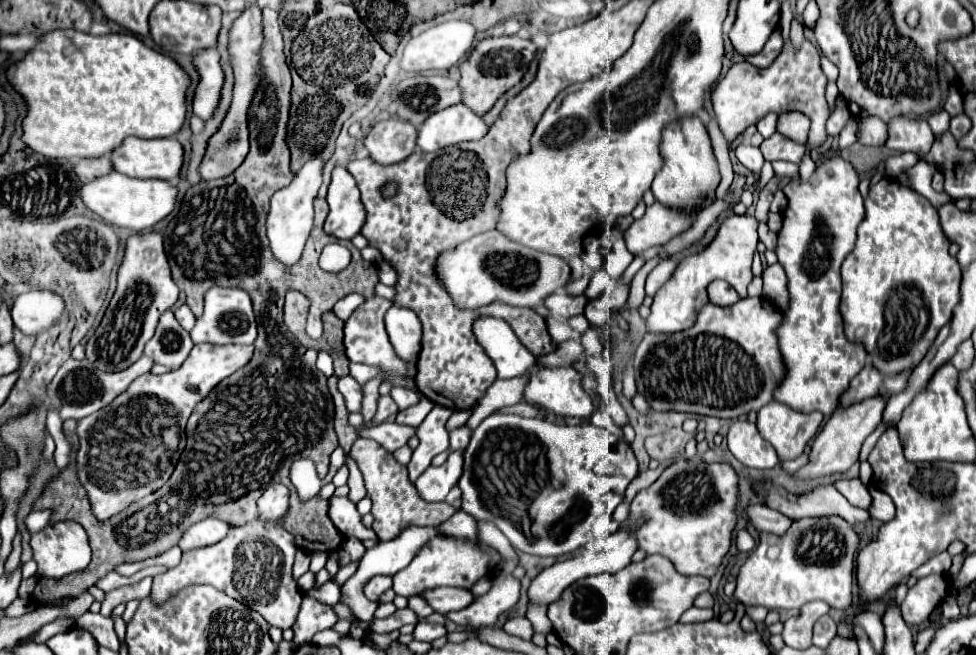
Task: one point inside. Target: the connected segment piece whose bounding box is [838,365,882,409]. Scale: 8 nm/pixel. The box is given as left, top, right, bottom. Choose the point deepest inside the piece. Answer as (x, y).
(867, 382)

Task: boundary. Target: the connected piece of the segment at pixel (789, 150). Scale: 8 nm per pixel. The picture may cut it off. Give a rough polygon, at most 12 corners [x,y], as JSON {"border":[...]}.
{"border":[[780,133],[762,141],[766,161],[800,163],[802,145]]}

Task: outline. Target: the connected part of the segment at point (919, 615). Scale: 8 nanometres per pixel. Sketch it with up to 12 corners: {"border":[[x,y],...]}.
{"border":[[928,575],[908,589],[902,617],[908,625],[928,621],[948,583]]}

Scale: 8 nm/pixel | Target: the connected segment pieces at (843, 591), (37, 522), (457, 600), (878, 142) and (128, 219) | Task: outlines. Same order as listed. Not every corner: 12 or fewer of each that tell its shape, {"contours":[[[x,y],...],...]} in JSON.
{"contours":[[[840,517],[760,535],[744,607],[852,603],[858,535]],[[40,509],[26,517],[30,533],[50,523],[52,509]],[[438,587],[422,597],[442,615],[476,601],[470,589]],[[860,119],[860,143],[882,147],[888,125],[880,119]],[[112,171],[82,187],[106,223],[142,233],[174,211],[164,179]]]}

